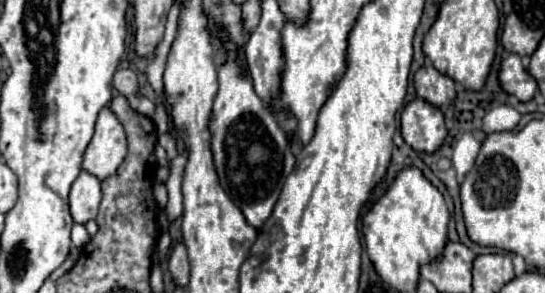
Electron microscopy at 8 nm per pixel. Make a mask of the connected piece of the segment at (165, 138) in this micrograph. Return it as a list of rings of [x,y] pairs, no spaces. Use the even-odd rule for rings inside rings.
[[[169,132],[159,136],[157,141],[166,150],[168,159],[172,160],[178,155],[177,140]]]

